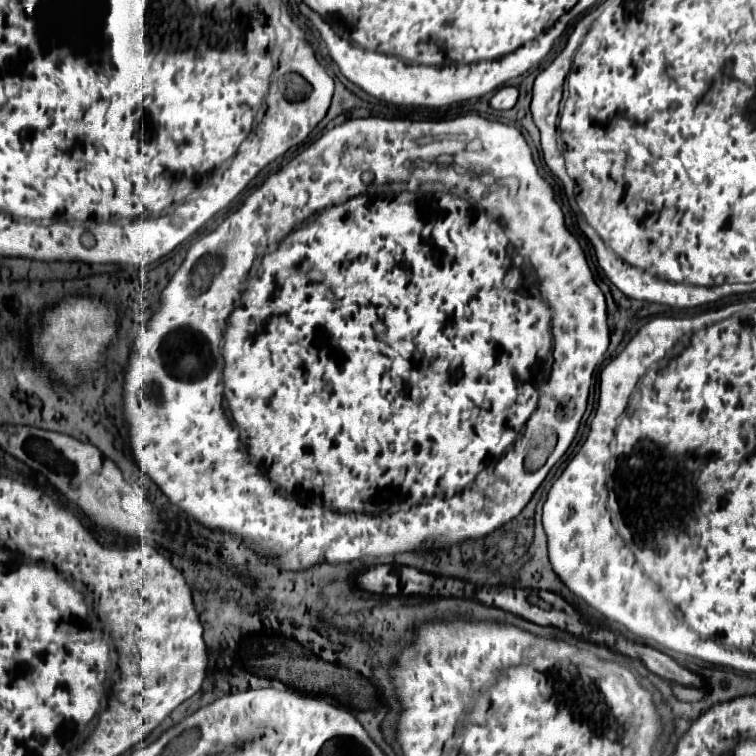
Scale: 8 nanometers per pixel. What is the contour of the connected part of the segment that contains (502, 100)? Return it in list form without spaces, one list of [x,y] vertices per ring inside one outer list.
[[[502,87],[494,93],[490,99],[492,109],[512,109],[518,101],[518,89],[516,87]]]

